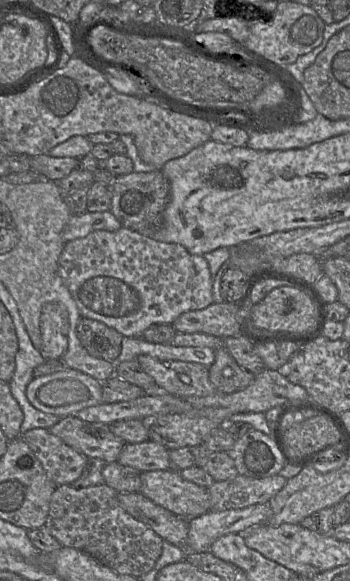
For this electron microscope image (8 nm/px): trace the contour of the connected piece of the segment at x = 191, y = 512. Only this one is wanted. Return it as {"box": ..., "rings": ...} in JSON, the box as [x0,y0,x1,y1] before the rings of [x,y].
{"box":[140,471,210,520],"rings":[[[179,471],[141,472],[140,479],[140,493],[176,516],[189,520],[210,511],[208,488],[182,478]]]}

